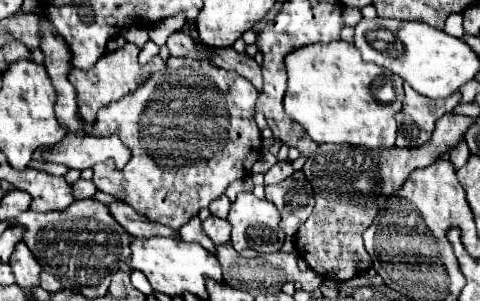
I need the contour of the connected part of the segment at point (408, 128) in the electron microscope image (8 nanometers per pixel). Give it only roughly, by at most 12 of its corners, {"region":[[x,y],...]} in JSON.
{"region":[[404,83],[396,113],[396,145],[420,147],[430,139],[448,101],[422,97]]}

